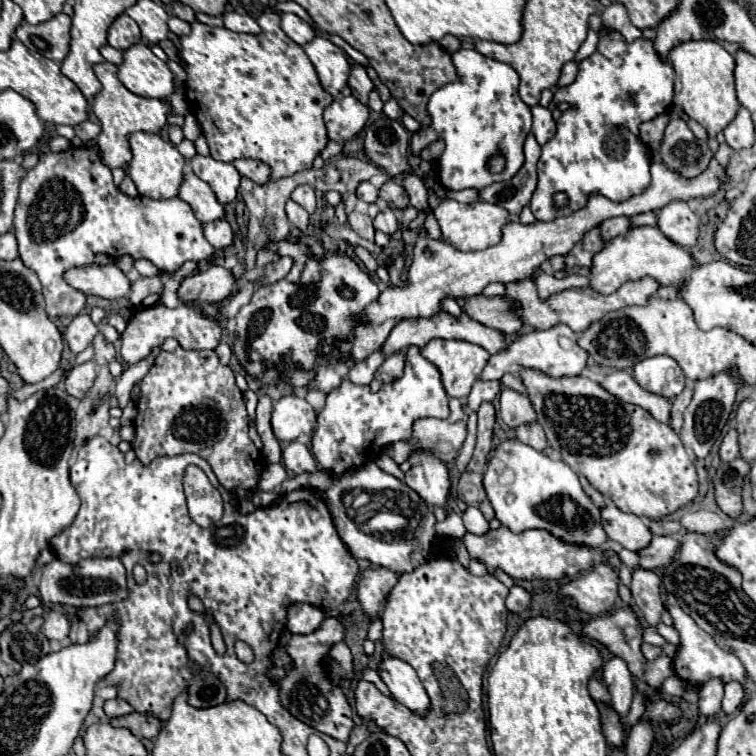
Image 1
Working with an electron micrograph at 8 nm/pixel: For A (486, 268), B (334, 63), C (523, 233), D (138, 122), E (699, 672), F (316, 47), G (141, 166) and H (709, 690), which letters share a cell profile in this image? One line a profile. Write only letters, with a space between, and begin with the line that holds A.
A C
B F
D
E
G
H

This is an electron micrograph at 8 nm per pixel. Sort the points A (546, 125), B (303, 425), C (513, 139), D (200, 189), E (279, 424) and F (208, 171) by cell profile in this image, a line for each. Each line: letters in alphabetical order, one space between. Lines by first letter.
A
B E
C
D
F

